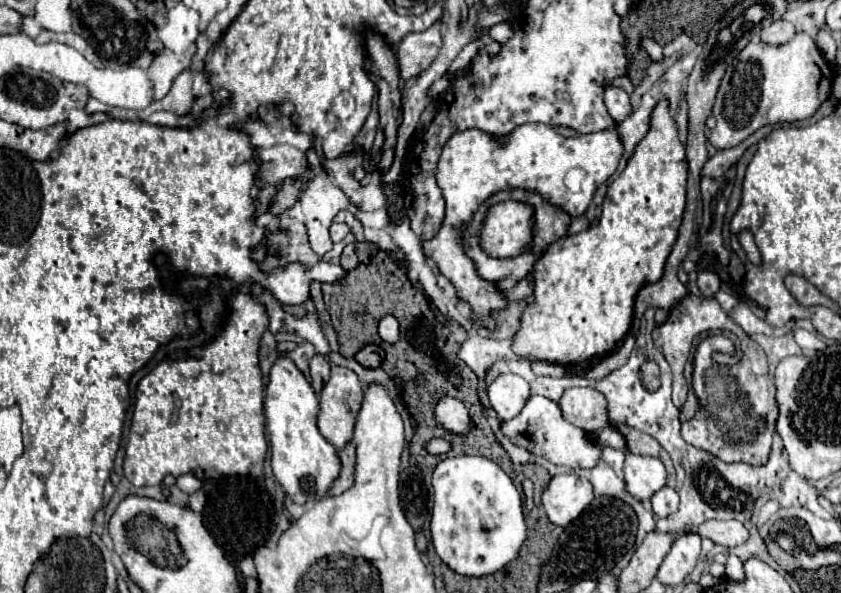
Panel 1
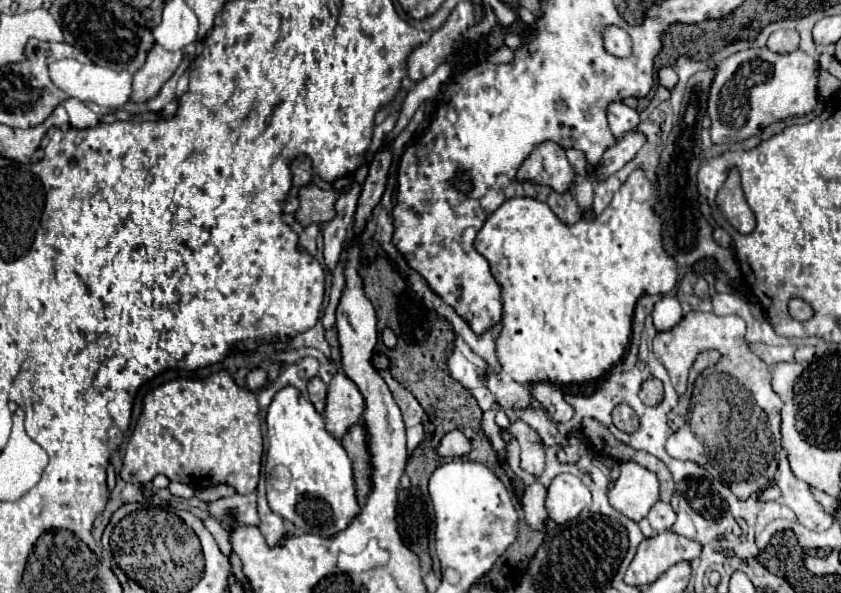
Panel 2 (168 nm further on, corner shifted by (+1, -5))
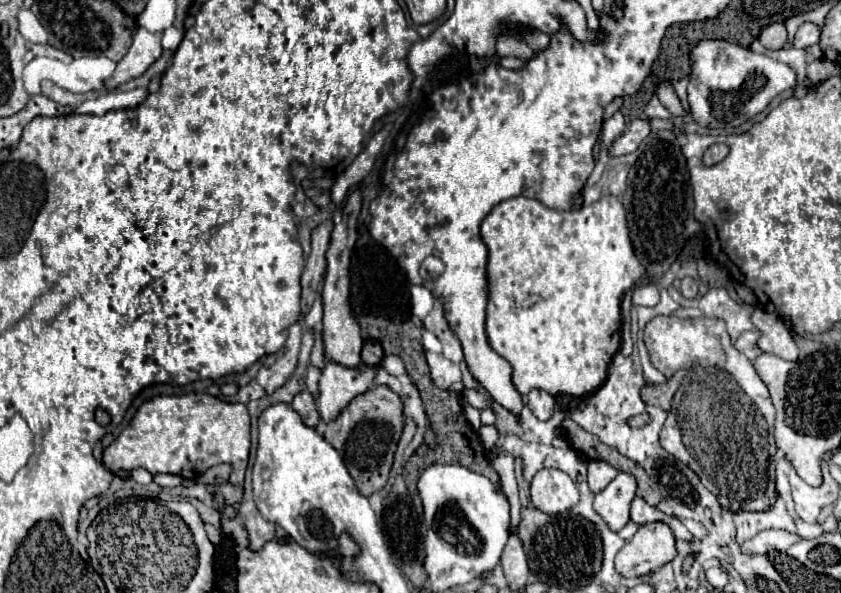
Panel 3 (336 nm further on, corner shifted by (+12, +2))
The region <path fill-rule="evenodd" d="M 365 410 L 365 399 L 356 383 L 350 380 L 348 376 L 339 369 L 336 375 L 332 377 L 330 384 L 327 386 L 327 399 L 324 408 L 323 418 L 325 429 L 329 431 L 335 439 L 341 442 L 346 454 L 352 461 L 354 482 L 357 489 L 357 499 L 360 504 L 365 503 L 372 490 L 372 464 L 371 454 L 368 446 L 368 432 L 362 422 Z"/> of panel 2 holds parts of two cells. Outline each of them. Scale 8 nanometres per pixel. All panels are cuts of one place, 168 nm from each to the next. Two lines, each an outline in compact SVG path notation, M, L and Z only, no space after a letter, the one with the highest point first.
M339 369L327 386L323 413L326 431L340 441L352 425L362 421L364 410L364 396L356 383Z
M361 421L352 425L340 442L352 461L358 502L364 504L372 490L371 454L368 446L368 432L364 423Z

